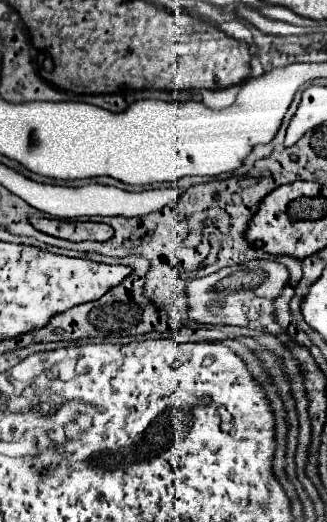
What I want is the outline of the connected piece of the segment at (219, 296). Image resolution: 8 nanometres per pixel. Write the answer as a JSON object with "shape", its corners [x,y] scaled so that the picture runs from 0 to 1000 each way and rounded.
{"shape":[[[813,496],[765,500],[740,511],[691,511],[618,534],[587,534],[569,542],[575,607],[606,619],[722,623],[722,626],[838,638],[844,619],[832,615],[832,596],[838,596],[832,573],[856,565],[875,538],[881,538],[875,511]]]}

